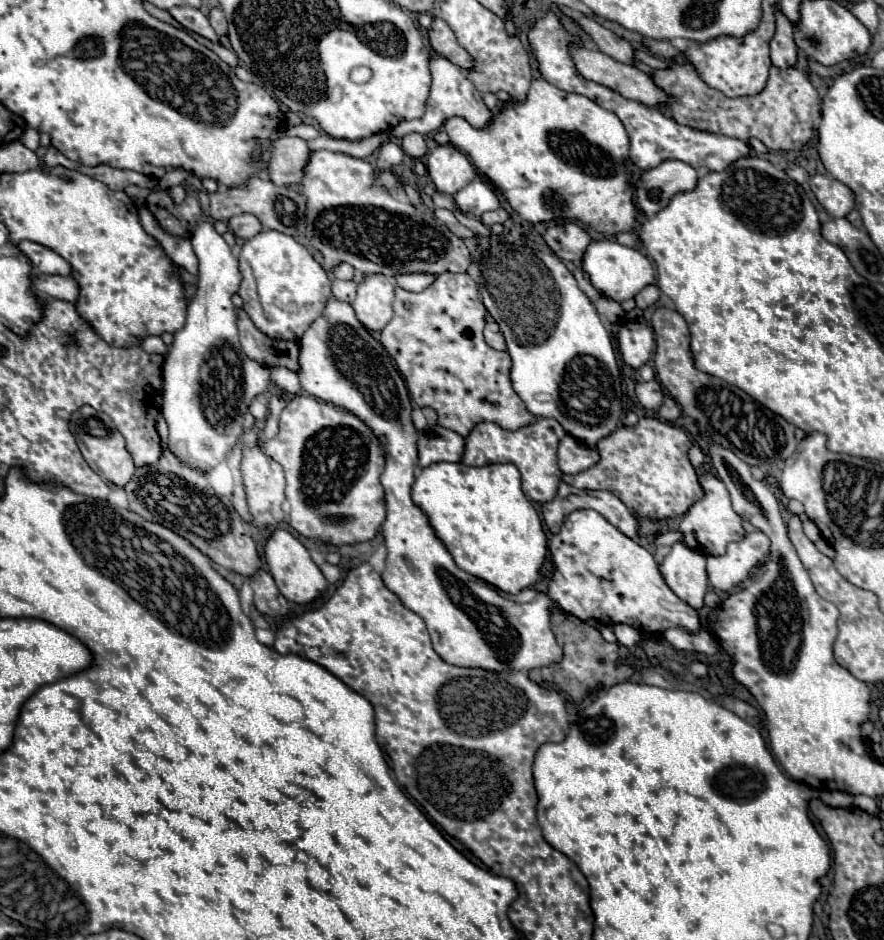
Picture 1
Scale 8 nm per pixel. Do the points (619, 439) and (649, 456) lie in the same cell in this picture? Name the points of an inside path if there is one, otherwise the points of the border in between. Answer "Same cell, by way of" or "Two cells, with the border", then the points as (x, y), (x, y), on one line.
Same cell, by way of (633, 454)

